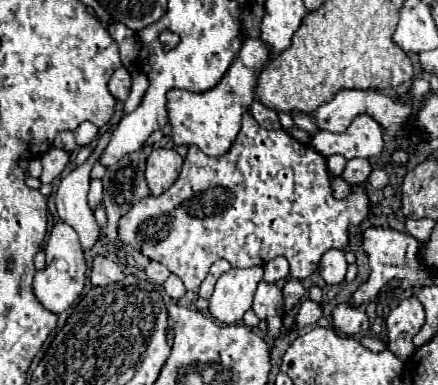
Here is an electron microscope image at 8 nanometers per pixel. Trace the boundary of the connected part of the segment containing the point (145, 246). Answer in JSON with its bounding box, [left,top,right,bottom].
[119,112,371,292]

